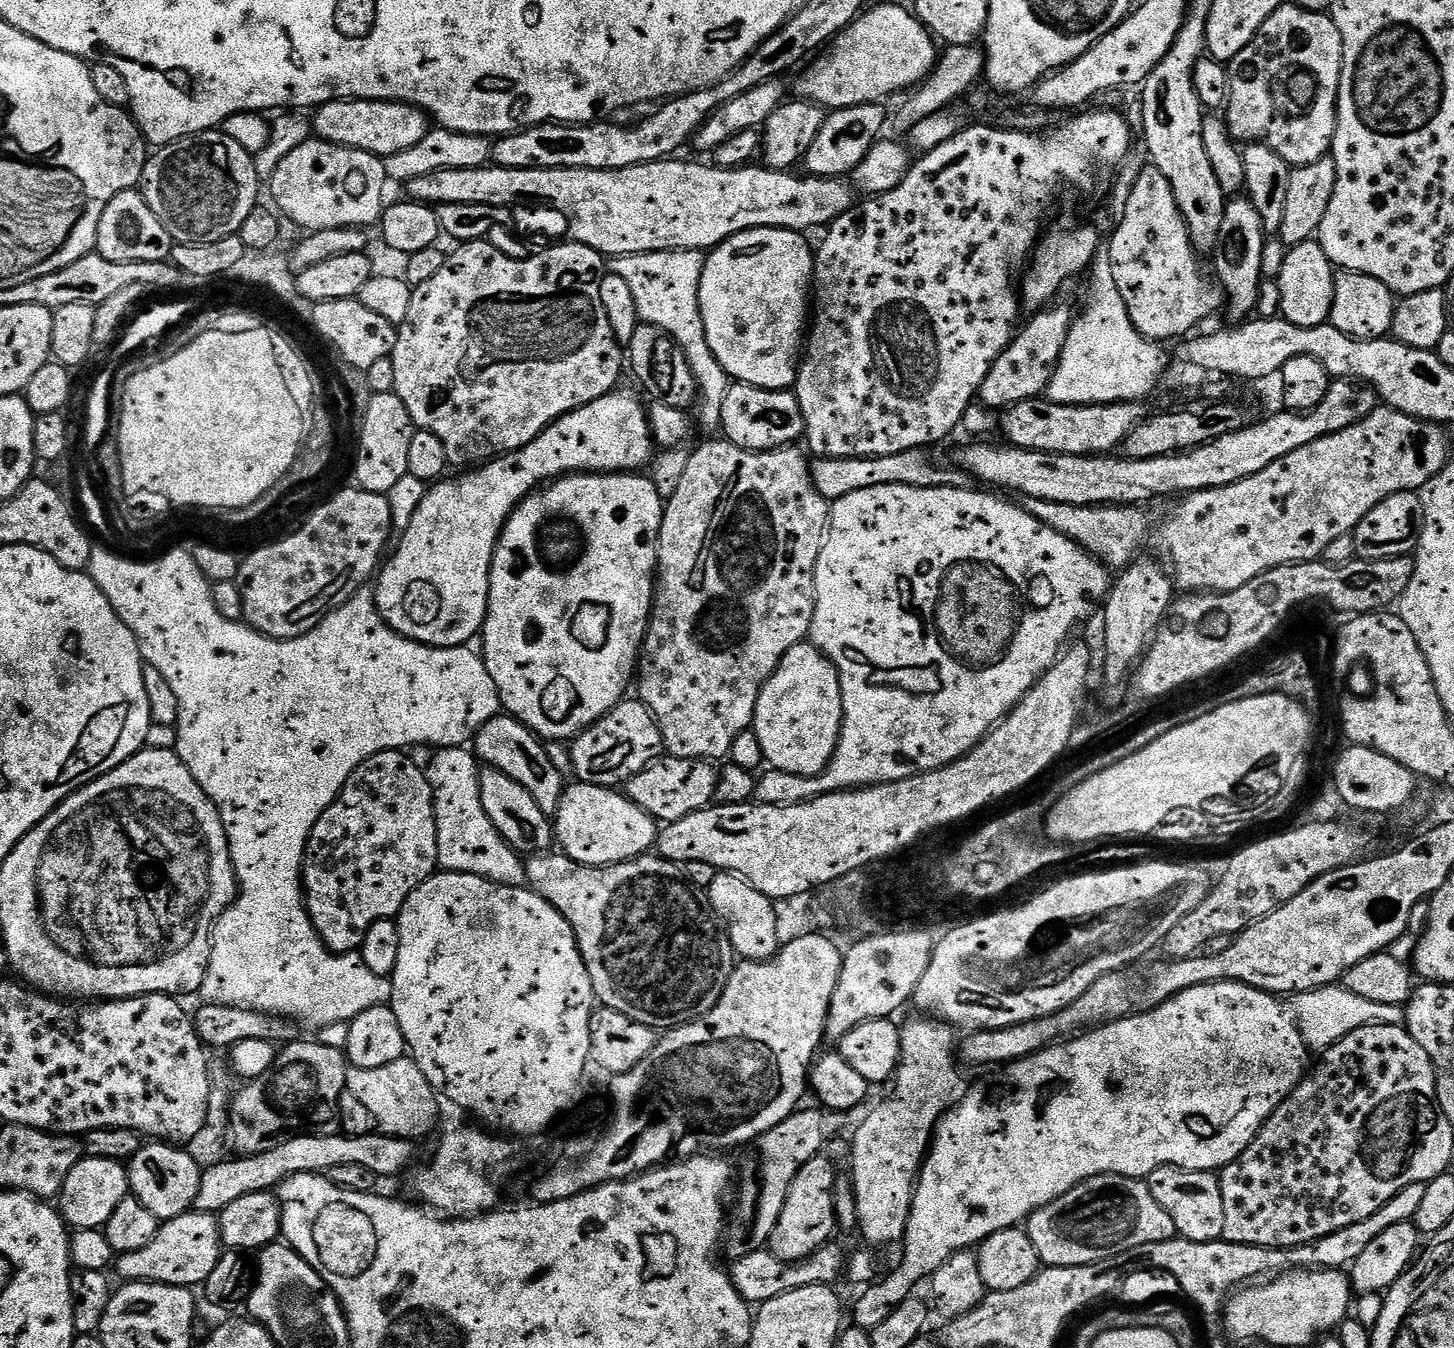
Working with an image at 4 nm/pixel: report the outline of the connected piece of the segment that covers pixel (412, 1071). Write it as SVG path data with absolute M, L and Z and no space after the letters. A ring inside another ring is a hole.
M411 1058L389 1062L388 1065L378 1066L374 1070L349 1067L346 1091L363 1102L366 1110L370 1110L370 1115L374 1117L377 1129L386 1136L420 1142L423 1136L428 1136L435 1130L436 1123L440 1120L441 1101L438 1093Z

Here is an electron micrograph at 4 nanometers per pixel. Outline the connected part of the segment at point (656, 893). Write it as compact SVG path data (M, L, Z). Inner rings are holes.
M532 854L527 857L524 869L528 875L528 884L533 892L538 893L546 902L550 902L550 906L554 906L554 910L558 910L558 914L562 914L562 918L566 918L566 922L570 922L570 926L574 930L574 938L578 942L578 950L582 954L582 958L586 962L586 970L590 974L595 999L603 1007L618 1010L622 1014L626 1014L626 1018L634 1018L634 1022L642 1022L642 1026L650 1026L657 1030L671 1030L680 1024L689 1024L690 1021L699 1020L701 1016L714 1010L718 998L722 998L722 994L726 990L726 982L734 967L732 943L716 913L712 911L707 895L687 880L681 865L674 864L671 860L663 860L659 854L645 854L621 864L607 864L605 868L599 868L593 864L579 864L577 860L572 860L563 854L552 855Z

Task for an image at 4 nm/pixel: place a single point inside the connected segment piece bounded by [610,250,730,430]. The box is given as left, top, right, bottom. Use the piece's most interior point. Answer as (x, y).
(666, 285)

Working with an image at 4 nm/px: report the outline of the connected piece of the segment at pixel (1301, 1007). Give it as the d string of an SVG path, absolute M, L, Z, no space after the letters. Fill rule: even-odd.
M1342 986L1316 988L1313 992L1302 992L1295 997L1294 1019L1300 1025L1309 1049L1323 1050L1334 1046L1346 1034L1358 1030L1364 1024L1398 1024L1406 1020L1405 1009L1401 1006L1382 1006L1378 1002L1370 1002L1367 998L1358 998L1358 994L1350 994Z

